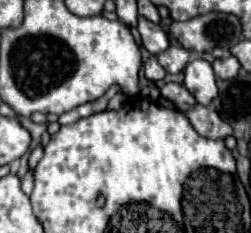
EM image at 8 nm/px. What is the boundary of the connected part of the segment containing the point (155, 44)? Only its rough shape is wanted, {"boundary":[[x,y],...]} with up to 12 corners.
{"boundary":[[140,18],[142,46],[154,56],[170,46],[158,24]]}

